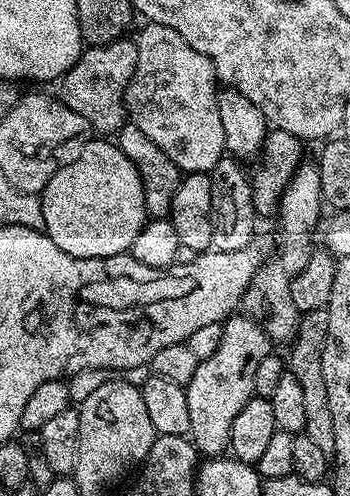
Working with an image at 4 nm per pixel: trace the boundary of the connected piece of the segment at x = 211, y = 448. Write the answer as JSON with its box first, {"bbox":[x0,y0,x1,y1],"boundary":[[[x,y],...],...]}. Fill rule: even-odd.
{"bbox":[184,313,271,457],"boundary":[[[234,313],[221,328],[219,349],[211,357],[200,360],[195,377],[184,387],[187,393],[187,409],[191,416],[188,436],[198,452],[205,457],[224,456],[229,451],[231,425],[239,417],[239,409],[254,398],[255,369],[263,357],[271,354],[269,334],[244,313]]]}

